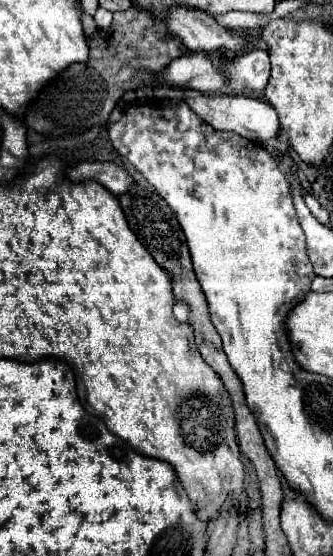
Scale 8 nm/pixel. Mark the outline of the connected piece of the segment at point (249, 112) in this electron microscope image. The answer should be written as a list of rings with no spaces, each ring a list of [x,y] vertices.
[[[157,88],[155,96],[159,100],[167,100],[167,102],[179,102],[181,98],[185,98],[185,100],[189,100],[189,106],[193,108],[193,112],[197,112],[197,116],[201,116],[213,128],[235,132],[253,142],[269,142],[269,140],[277,138],[277,134],[279,134],[279,118],[277,118],[275,108],[257,98],[249,98],[249,96],[241,96],[241,94],[237,94],[237,96],[235,94],[199,94],[199,92],[171,90],[171,88]]]

